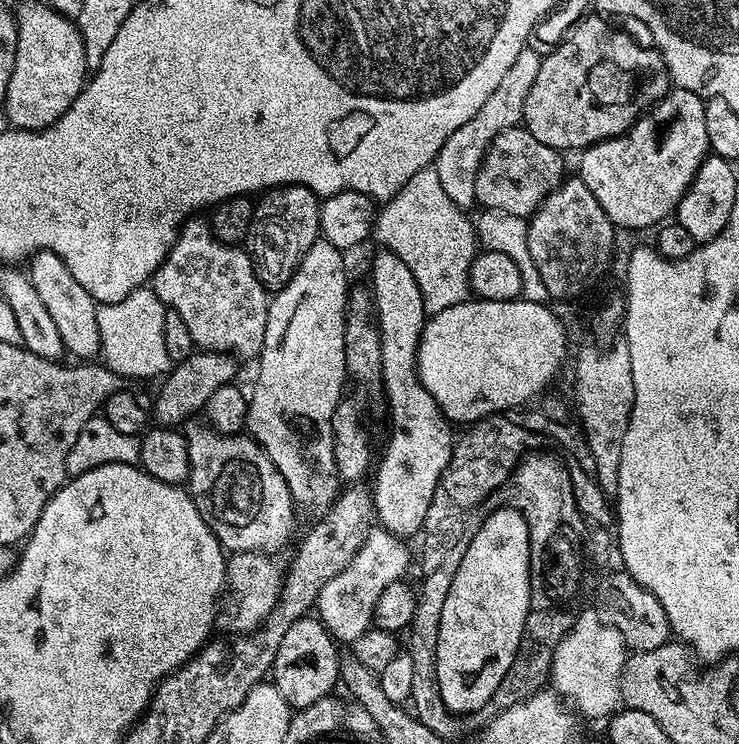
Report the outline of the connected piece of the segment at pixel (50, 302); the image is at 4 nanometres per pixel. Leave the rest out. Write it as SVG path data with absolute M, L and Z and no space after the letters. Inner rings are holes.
M37 252L31 257L26 271L32 278L34 290L38 290L38 298L42 298L46 310L50 310L50 318L54 318L54 326L58 326L58 334L62 334L65 353L69 357L77 356L75 359L80 362L95 361L101 355L95 298L82 290L82 285L75 280L74 274L70 274L66 262L53 252Z

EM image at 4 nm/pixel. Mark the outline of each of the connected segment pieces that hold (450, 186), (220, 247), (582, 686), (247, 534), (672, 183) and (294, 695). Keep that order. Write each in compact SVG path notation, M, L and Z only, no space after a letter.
M531 46L524 48L522 54L514 58L514 66L506 70L502 82L498 82L494 94L490 94L490 98L486 98L486 103L478 109L478 114L474 114L466 126L458 126L458 130L446 138L442 150L436 156L434 167L438 179L450 202L456 203L459 208L468 210L476 204L474 182L492 139L502 130L517 127L523 121L526 94L530 94L530 86L534 86L534 78L538 78L541 59L541 53L535 52Z
M200 219L184 221L174 246L151 278L151 290L186 322L186 330L190 330L197 349L227 352L237 358L259 357L266 334L270 293L256 276L256 267L247 251L234 244L223 244L212 235L211 223Z
M595 610L582 614L580 612L575 617L572 628L565 632L554 650L551 687L559 692L565 701L570 702L571 707L581 717L611 717L622 700L620 678L626 671L629 656L630 652L622 634L618 634L614 626L604 624Z
M188 422L182 431L186 438L186 446L190 454L190 470L186 481L196 509L202 514L210 530L220 540L220 547L233 552L254 552L257 550L272 550L275 544L284 544L292 536L292 527L296 524L294 501L282 474L270 462L264 449L255 440L244 434L223 436L207 423Z
M673 87L627 132L592 144L579 153L578 179L586 182L586 190L598 198L598 206L606 210L617 229L651 229L675 213L710 152L704 102L700 92Z
M304 615L301 620L294 622L294 626L290 626L290 630L286 630L282 638L282 646L278 646L278 654L272 663L270 680L281 692L282 698L286 698L289 707L296 710L308 707L312 702L316 702L333 691L332 687L340 680L340 656L336 648L338 649L337 641L333 640L328 629L320 623L319 619L311 615Z

